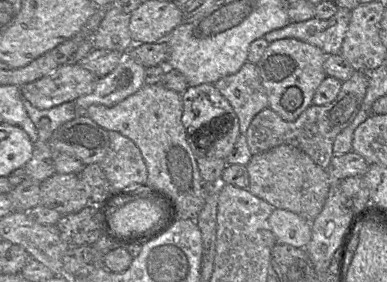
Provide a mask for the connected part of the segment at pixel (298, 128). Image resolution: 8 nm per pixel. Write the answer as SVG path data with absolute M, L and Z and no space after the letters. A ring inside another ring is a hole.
M355 71L348 80L342 82L340 92L332 102L325 105L312 104L304 112L302 112L302 114L295 121L291 122L285 121L284 119L281 118L281 116L278 113L270 109L269 107L263 109L253 117L245 133L250 152L252 153L252 155L256 155L266 152L278 145L288 144L301 149L307 155L309 155L317 165L319 165L323 169L327 169L327 167L330 164L331 158L334 155L333 154L334 140L336 136L343 129L348 127L356 117L357 113L359 112L362 106L367 88L368 88L368 73L364 71Z

